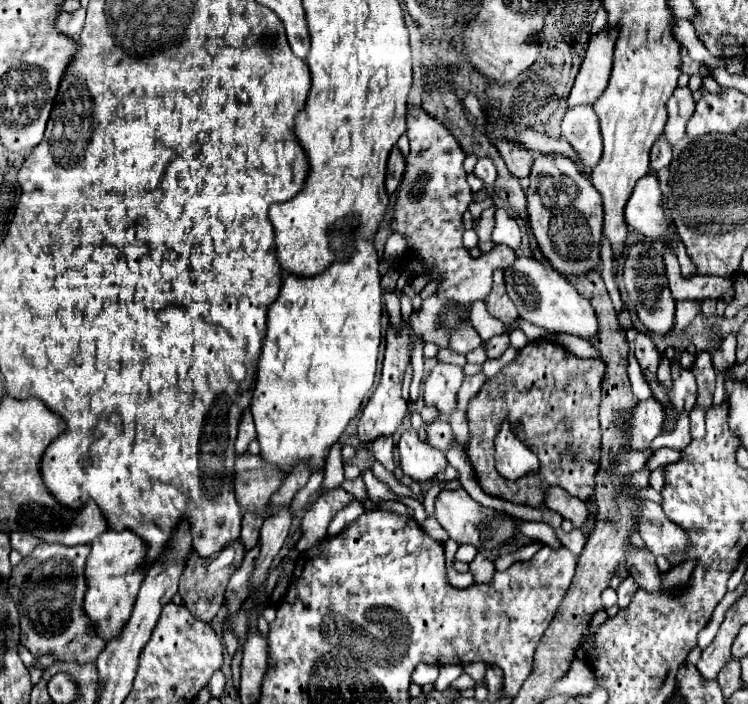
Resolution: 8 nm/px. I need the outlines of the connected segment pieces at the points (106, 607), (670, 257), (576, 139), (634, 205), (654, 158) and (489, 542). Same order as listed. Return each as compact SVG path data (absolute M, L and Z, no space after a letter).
M130 530L102 532L100 536L96 536L96 540L92 540L90 546L92 552L84 564L84 576L88 584L84 596L84 612L92 620L96 634L104 640L110 640L116 636L116 632L122 630L132 612L140 582L144 580L144 572L140 572L140 562L146 554L146 546Z
M664 245L663 253L668 286L676 299L676 303L679 300L690 299L699 306L701 311L701 301L714 299L717 303L721 302L722 310L719 316L722 316L727 305L723 300L723 296L732 289L732 279L719 276L695 276L685 279L681 275L680 265L674 254L674 249Z
M588 106L568 108L562 120L562 136L578 152L584 166L590 168L594 168L602 156L602 140L598 126L600 122L596 120L596 112Z
M648 174L636 182L632 196L624 208L626 220L640 234L644 234L650 242L668 242L676 244L668 230L668 212L662 206L660 184L654 174Z
M660 136L660 138L656 140L656 144L652 146L652 150L650 150L650 168L652 168L654 172L660 172L662 168L668 168L670 160L672 160L672 148L670 148L670 144L666 142L666 138Z
M456 490L456 492L440 492L436 498L436 520L440 526L448 532L448 536L458 542L458 544L472 544L476 548L484 546L488 550L496 548L504 540L508 540L516 526L508 516L500 516L496 510L486 508L478 502L474 502L466 490Z

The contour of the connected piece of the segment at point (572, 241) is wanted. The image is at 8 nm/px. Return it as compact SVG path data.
M534 156L530 172L528 198L528 224L536 236L536 244L550 266L566 278L588 276L600 266L600 240L602 240L602 200L600 192L584 178L576 166L564 156Z

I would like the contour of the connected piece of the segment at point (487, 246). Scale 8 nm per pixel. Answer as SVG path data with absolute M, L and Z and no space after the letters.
M484 210L482 216L476 220L474 230L478 234L478 248L482 254L488 254L496 244L492 242L492 230L494 230L494 210Z

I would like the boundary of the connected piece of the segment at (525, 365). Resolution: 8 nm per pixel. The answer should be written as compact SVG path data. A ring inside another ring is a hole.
M534 340L494 378L486 380L468 406L468 460L478 472L480 488L490 496L534 508L544 504L546 490L552 486L560 486L568 494L588 500L590 496L586 492L580 494L580 488L584 486L584 480L592 480L594 474L582 474L578 478L578 470L600 468L598 404L604 372L606 368L602 360L578 358L550 340ZM504 420L510 422L512 432L538 456L538 474L526 474L512 482L494 470L494 436Z

